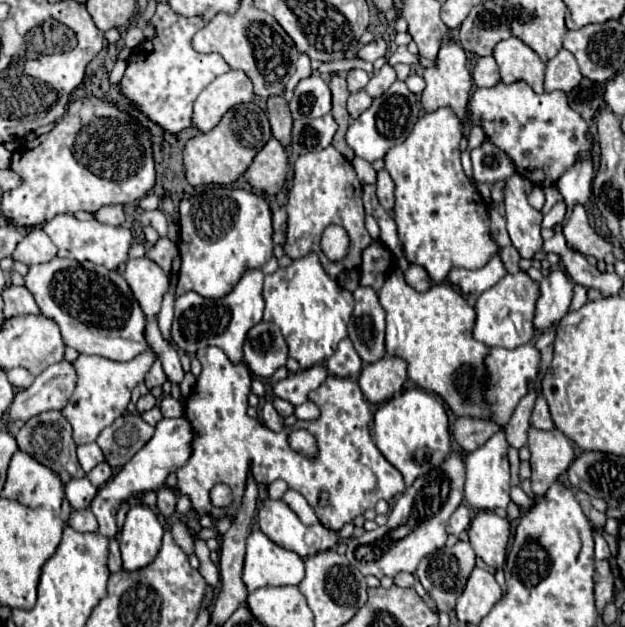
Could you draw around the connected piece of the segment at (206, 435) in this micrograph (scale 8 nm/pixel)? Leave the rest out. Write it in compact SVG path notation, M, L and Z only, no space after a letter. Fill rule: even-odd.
M214 346L198 350L196 356L202 364L202 374L186 398L184 408L184 418L194 426L194 442L188 462L176 470L176 476L178 492L190 498L198 514L210 514L214 520L234 516L244 494L250 462L254 462L252 472L256 482L270 484L278 478L288 482L292 490L306 498L318 520L330 530L340 530L358 514L364 514L364 510L374 508L378 500L392 500L404 492L402 474L382 456L370 438L370 408L356 380L328 376L326 382L314 390L318 396L316 404L320 404L320 418L314 422L296 422L296 426L306 428L316 438L318 452L314 458L308 458L288 446L292 428L286 426L276 434L246 414L252 374L244 364L232 364L226 354ZM218 482L232 488L234 502L228 508L214 508L210 502L210 488ZM322 490L328 492L328 504L324 508L318 504Z

